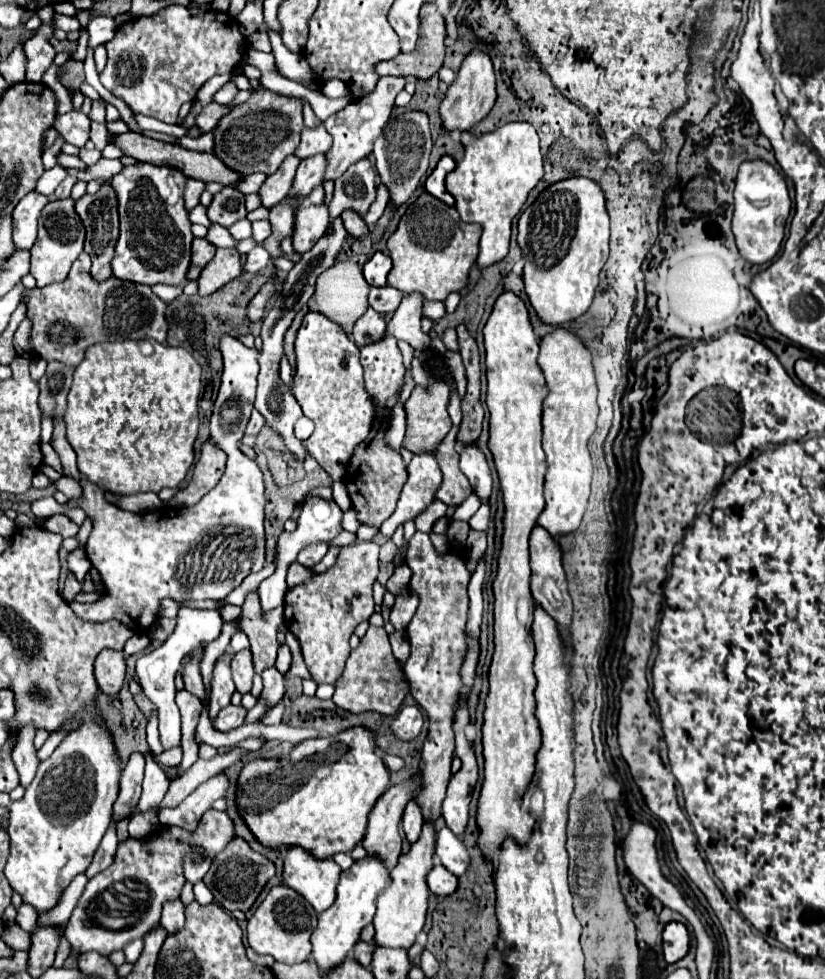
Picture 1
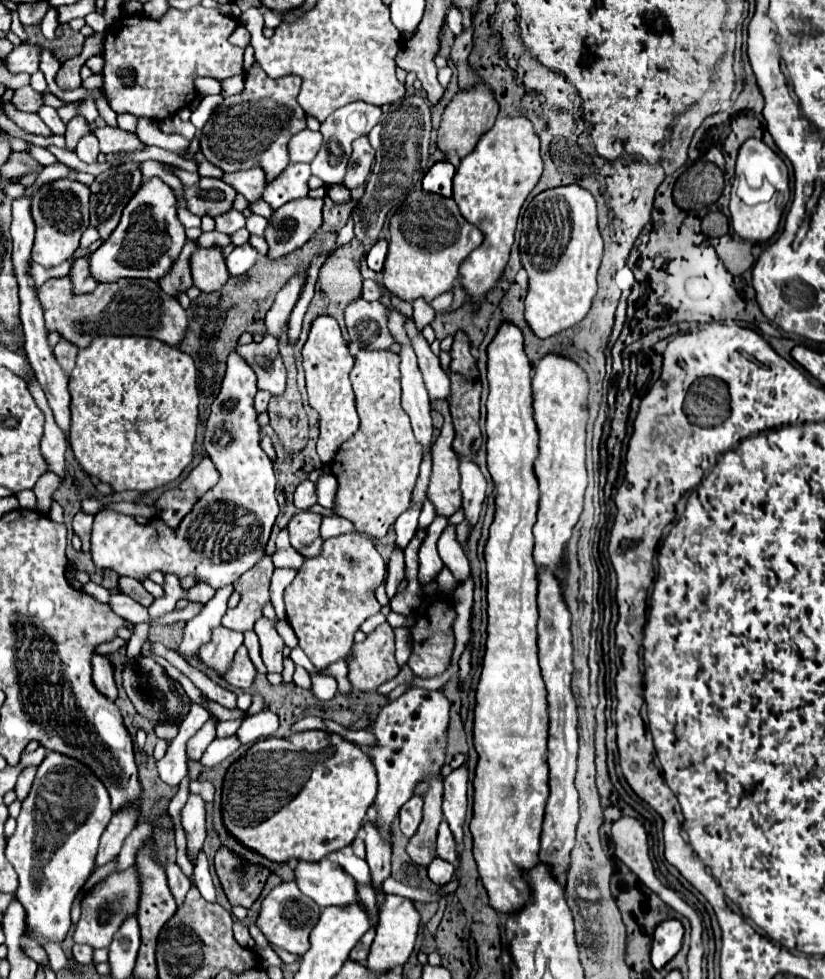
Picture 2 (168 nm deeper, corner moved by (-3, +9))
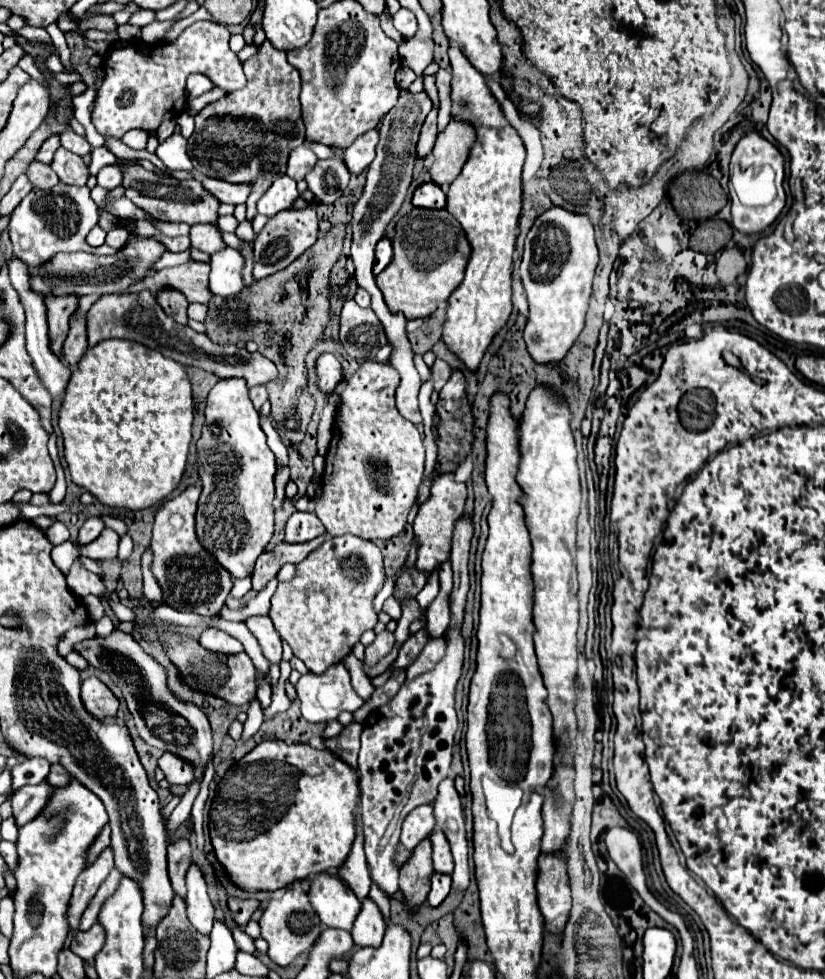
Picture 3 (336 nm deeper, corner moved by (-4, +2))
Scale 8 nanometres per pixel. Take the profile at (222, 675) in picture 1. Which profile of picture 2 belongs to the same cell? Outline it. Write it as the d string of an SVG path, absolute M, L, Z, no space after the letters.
M218 625L216 629L212 629L210 641L202 645L200 659L216 673L224 673L230 667L234 653L240 645L242 645L242 633Z

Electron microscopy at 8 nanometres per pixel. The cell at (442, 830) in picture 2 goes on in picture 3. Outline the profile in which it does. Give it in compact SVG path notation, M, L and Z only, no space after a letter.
M435 828L433 834L429 836L433 842L433 866L441 874L451 874L453 872L453 856L449 852L449 842L445 840L445 834L441 828Z

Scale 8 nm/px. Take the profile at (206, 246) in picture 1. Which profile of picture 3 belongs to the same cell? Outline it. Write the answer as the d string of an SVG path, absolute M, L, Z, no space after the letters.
M161 288L157 292L157 302L161 304L161 308L179 324L187 324L187 300L181 292L177 292L175 288Z

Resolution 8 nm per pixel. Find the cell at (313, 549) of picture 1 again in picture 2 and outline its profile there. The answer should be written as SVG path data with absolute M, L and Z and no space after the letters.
M300 511L292 517L292 521L286 525L290 535L290 545L294 549L302 549L310 545L314 539L320 537L320 521L322 515L314 511Z

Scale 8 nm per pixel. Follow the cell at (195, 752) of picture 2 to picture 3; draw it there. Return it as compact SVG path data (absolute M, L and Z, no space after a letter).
M165 752L159 758L159 768L165 772L165 778L171 784L189 784L195 778L195 766L171 752Z

